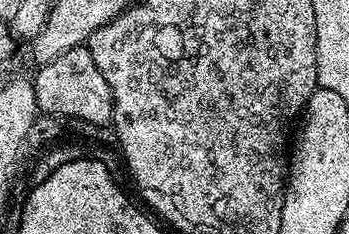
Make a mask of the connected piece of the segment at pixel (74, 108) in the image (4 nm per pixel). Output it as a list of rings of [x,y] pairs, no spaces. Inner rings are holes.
[[[79,47],[64,51],[47,65],[38,65],[38,74],[32,77],[36,103],[43,114],[52,116],[70,116],[72,119],[84,119],[90,123],[110,125],[114,120],[114,100],[96,59],[92,59],[89,48]]]

